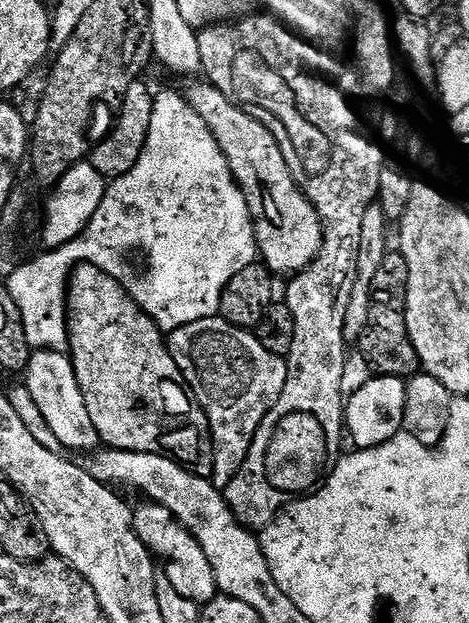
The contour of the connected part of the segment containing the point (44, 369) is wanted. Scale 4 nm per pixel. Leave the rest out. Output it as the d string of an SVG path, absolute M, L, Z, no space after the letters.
M37 349L30 355L30 360L24 369L25 376L24 385L46 420L53 439L58 444L60 442L64 447L78 452L92 447L95 449L99 443L98 432L92 426L69 357L65 353L50 349Z

